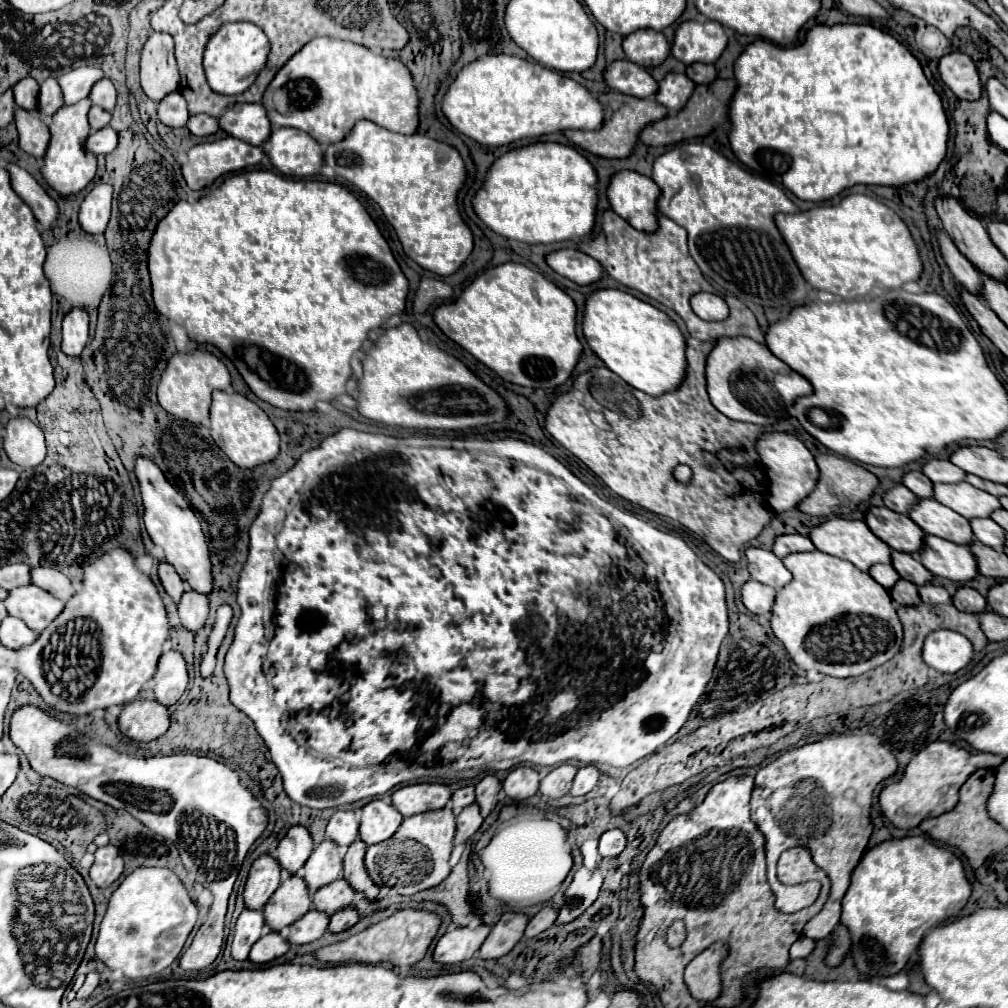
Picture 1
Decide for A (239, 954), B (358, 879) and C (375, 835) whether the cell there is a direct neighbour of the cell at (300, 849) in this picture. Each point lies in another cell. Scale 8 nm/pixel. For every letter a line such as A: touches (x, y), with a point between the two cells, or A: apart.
A: apart
B: apart
C: apart

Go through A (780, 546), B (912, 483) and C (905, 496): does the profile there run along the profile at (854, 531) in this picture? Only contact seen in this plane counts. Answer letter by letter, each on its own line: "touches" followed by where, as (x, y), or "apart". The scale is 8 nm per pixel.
A: touches (812, 541)
B: apart
C: apart

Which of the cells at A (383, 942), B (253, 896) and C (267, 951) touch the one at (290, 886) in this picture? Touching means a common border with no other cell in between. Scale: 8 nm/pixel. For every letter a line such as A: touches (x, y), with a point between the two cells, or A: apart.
A: apart
B: touches (274, 892)
C: touches (274, 931)

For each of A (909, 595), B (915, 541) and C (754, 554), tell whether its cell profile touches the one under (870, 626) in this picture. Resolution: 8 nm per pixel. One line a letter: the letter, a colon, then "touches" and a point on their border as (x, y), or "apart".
A: touches (892, 597)
B: apart
C: touches (791, 574)

